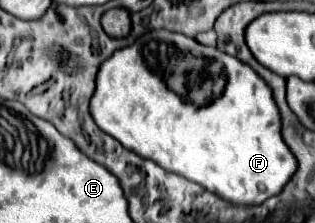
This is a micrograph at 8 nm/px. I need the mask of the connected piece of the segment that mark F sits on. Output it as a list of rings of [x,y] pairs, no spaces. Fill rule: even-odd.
[[[157,29],[157,31],[145,33],[133,45],[115,51],[101,65],[101,69],[97,73],[97,89],[95,89],[95,95],[91,99],[91,115],[93,115],[95,123],[101,127],[101,131],[105,131],[111,137],[115,137],[117,141],[121,141],[127,149],[135,151],[137,155],[141,155],[145,159],[151,159],[151,161],[159,163],[165,171],[183,175],[185,179],[189,179],[193,183],[199,183],[201,187],[205,187],[207,191],[213,191],[215,195],[221,195],[221,199],[225,199],[229,203],[237,203],[237,205],[261,205],[265,199],[269,199],[273,195],[279,195],[281,189],[285,187],[285,183],[289,183],[289,179],[297,171],[297,159],[291,153],[291,149],[287,147],[287,143],[281,139],[281,113],[279,113],[277,103],[273,103],[273,91],[269,91],[267,83],[247,63],[241,63],[237,57],[225,55],[223,51],[217,51],[217,47],[201,45],[195,39],[189,39],[189,37],[181,35],[181,33],[171,33],[167,29]],[[169,53],[183,53],[185,55],[185,67],[175,65],[169,59]]]

